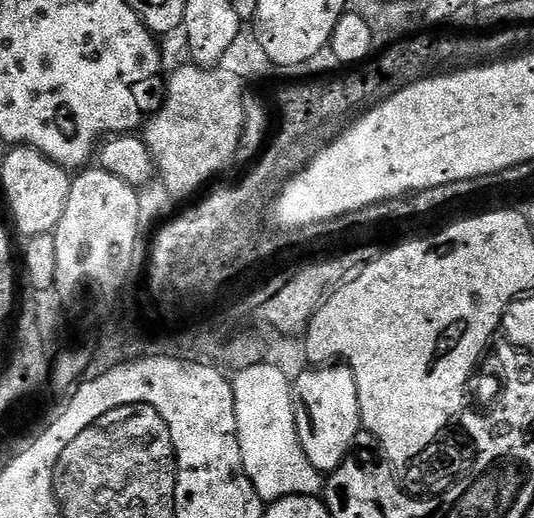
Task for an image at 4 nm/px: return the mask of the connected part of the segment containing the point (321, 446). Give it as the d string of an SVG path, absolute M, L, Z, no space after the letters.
M311 366L293 382L295 421L305 458L313 462L320 474L329 474L352 455L351 443L361 433L363 419L359 413L357 382L346 366Z

